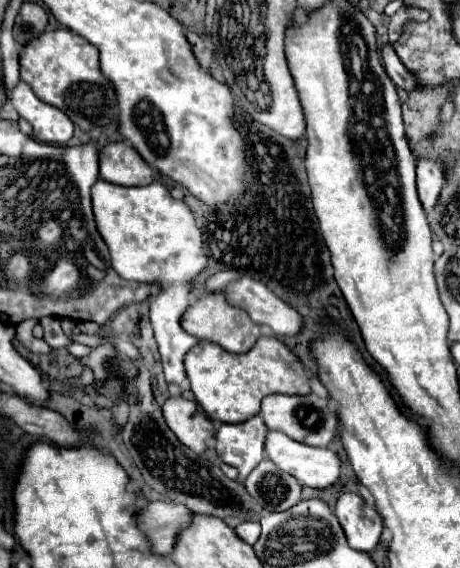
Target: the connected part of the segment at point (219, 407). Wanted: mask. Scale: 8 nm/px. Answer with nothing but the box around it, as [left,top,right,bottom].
[184,337,310,423]

